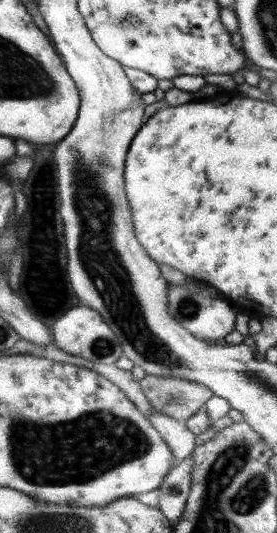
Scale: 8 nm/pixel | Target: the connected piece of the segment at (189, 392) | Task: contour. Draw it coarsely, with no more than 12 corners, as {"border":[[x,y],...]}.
{"border":[[148,374],[155,412],[185,423],[215,396],[202,384]]}

